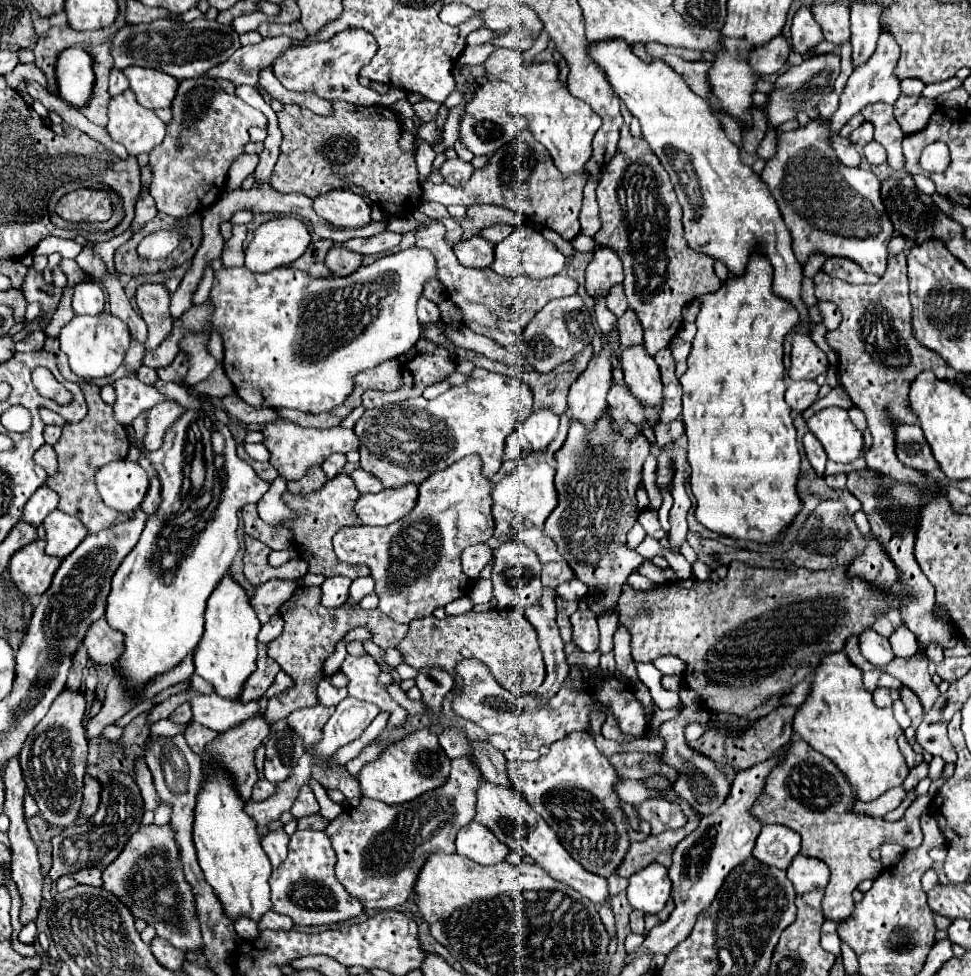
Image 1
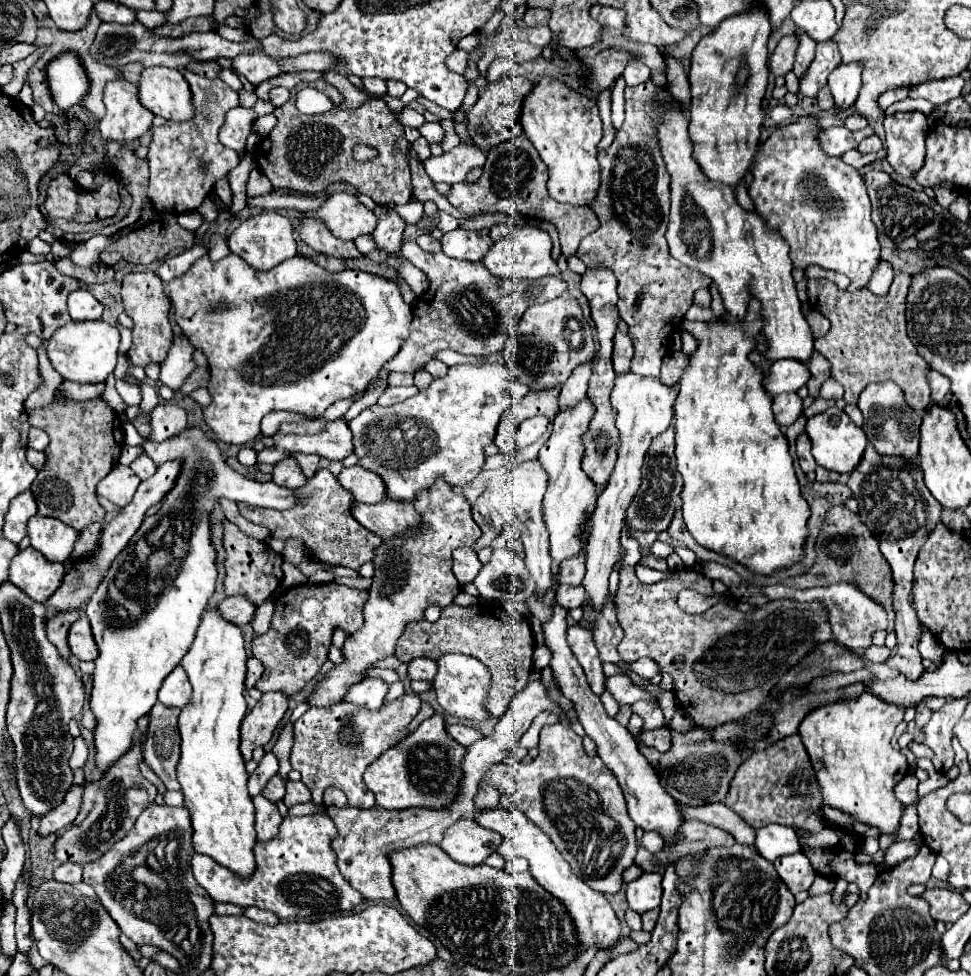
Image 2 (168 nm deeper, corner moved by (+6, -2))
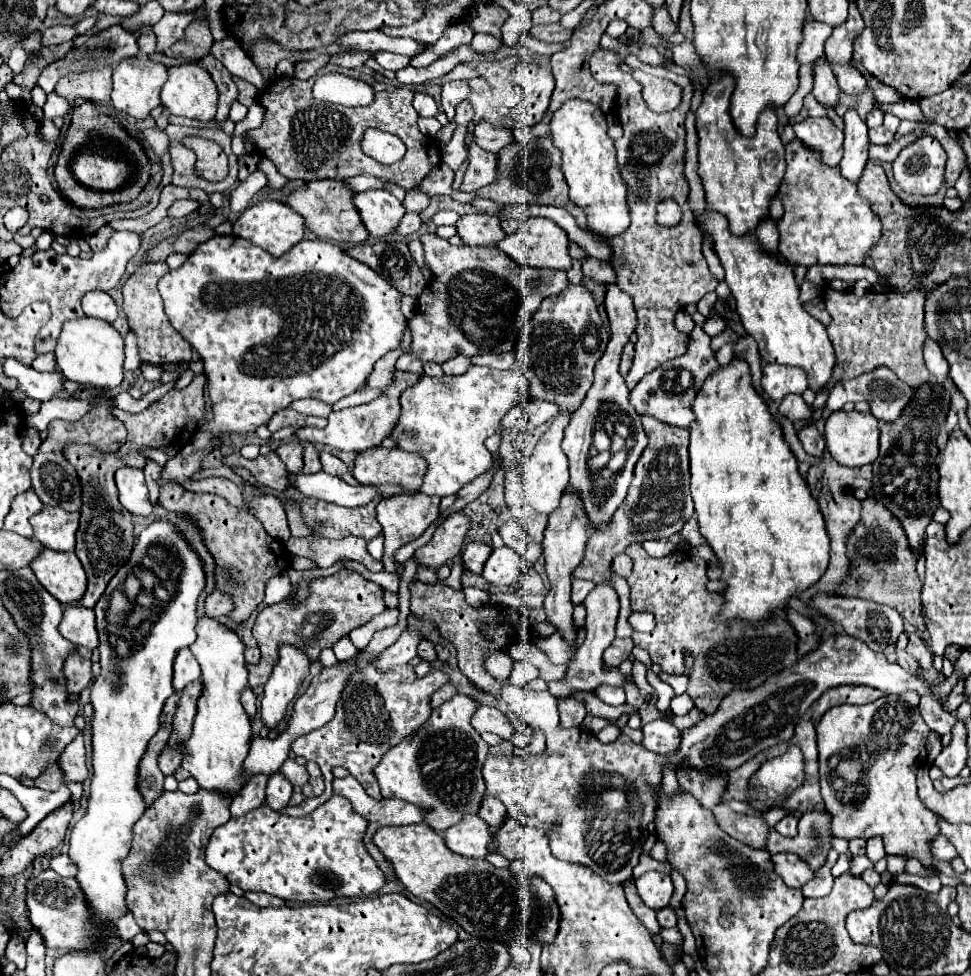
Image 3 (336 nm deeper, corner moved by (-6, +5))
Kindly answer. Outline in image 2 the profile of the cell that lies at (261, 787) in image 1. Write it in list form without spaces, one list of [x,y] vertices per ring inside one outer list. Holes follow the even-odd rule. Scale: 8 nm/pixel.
[[[276,774],[266,786],[264,786],[264,792],[262,792],[262,796],[266,796],[268,800],[272,800],[274,804],[278,802],[278,800],[282,800],[284,798],[284,794],[286,794],[286,788],[284,788],[284,780]]]

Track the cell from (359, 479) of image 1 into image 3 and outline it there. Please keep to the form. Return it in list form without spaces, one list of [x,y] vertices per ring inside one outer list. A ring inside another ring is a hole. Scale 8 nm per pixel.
[[[372,447],[358,453],[354,461],[352,475],[358,483],[364,485],[386,485],[400,483],[410,493],[416,493],[422,485],[422,477],[426,473],[426,461],[402,449],[384,449]]]

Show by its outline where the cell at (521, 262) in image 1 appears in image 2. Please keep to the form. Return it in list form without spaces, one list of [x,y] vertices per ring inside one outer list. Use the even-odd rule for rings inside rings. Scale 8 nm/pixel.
[[[532,224],[514,226],[506,238],[492,244],[492,248],[484,256],[482,264],[490,270],[490,274],[494,274],[496,278],[502,278],[502,280],[512,280],[512,278],[536,280],[542,276],[560,276],[560,268],[558,268],[556,260],[550,256],[550,250],[552,250],[552,242],[544,230],[540,230],[538,226],[532,226]]]

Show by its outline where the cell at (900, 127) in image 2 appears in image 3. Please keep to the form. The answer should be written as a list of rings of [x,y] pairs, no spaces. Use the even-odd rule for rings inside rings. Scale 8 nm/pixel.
[[[920,137],[892,163],[896,183],[912,195],[934,195],[944,185],[946,153],[932,137]]]

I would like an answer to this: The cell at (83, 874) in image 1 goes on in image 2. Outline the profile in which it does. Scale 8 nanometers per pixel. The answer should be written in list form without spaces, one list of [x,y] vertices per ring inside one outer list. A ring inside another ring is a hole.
[[[62,864],[54,870],[54,878],[58,882],[66,882],[66,884],[76,884],[82,880],[82,866],[80,864]]]

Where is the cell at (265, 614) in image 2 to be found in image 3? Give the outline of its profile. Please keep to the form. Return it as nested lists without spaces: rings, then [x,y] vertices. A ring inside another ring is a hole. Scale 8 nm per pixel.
[[[278,573],[276,577],[270,577],[268,579],[268,585],[264,589],[264,603],[266,605],[274,605],[274,603],[280,603],[286,595],[290,593],[290,579],[288,579],[288,573]]]

